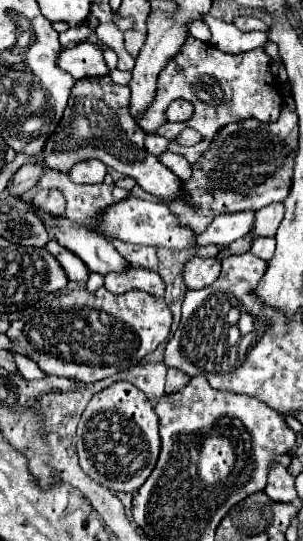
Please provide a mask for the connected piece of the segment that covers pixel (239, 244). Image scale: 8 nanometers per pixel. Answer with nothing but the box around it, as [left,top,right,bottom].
[217,235,253,261]

